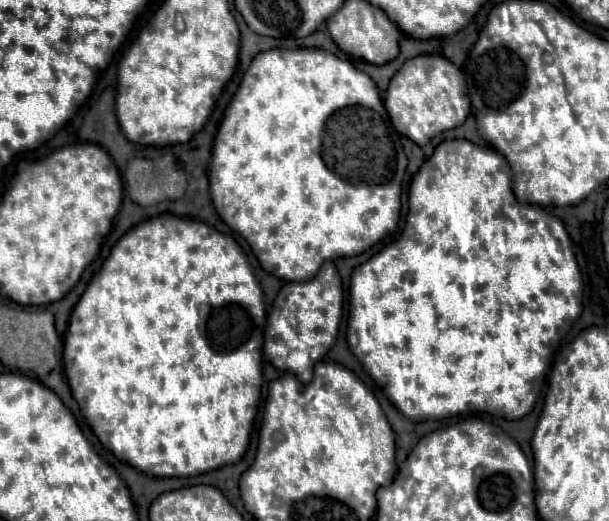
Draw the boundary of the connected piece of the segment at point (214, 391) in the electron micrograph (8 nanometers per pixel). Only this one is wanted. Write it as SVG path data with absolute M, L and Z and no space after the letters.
M163 213L153 219L147 219L135 225L129 233L125 233L117 245L111 249L111 255L103 263L100 271L91 279L83 295L79 297L69 327L65 333L65 349L63 349L63 365L65 375L71 387L71 393L85 417L85 423L95 429L93 433L119 461L129 463L131 467L149 473L153 477L191 477L199 475L223 465L237 463L247 445L249 433L253 428L253 419L257 413L257 403L261 397L261 345L263 345L263 329L265 329L265 305L263 291L257 285L251 267L243 249L229 235L219 233L203 221L183 219L173 213Z

